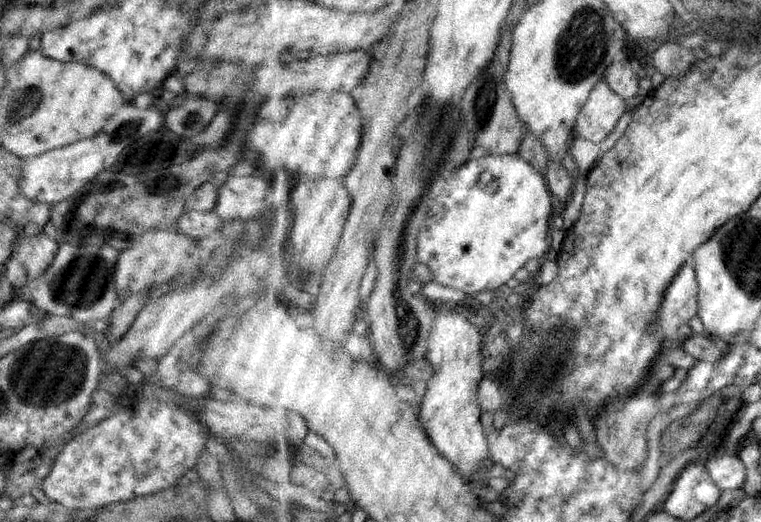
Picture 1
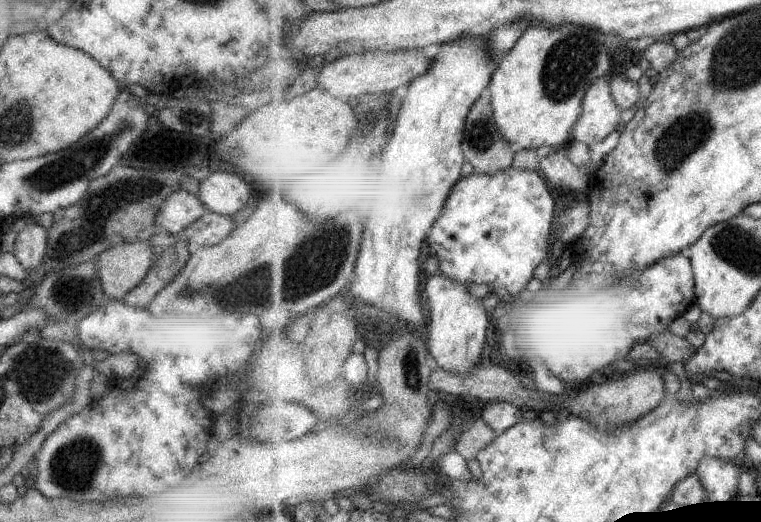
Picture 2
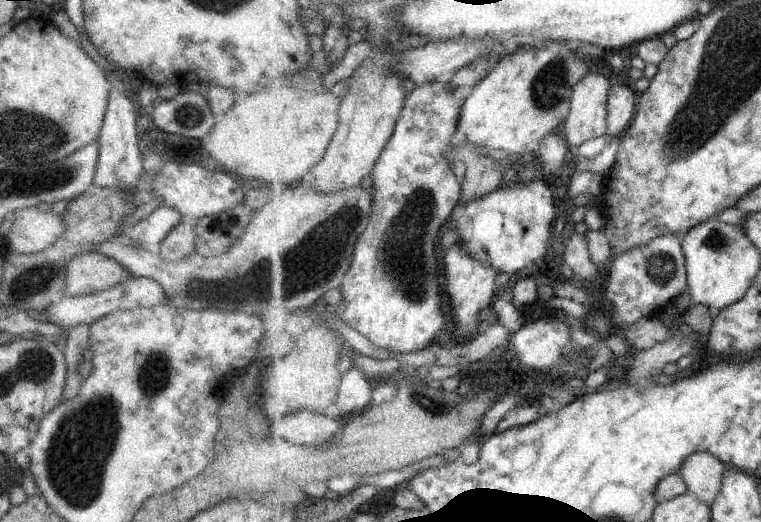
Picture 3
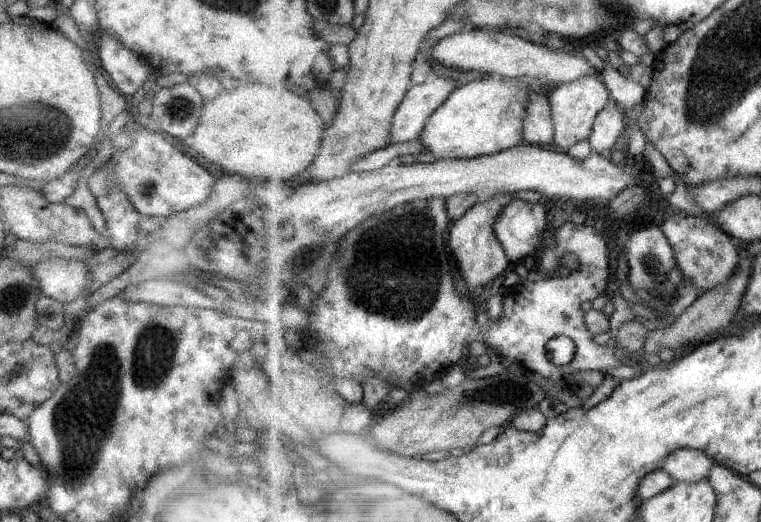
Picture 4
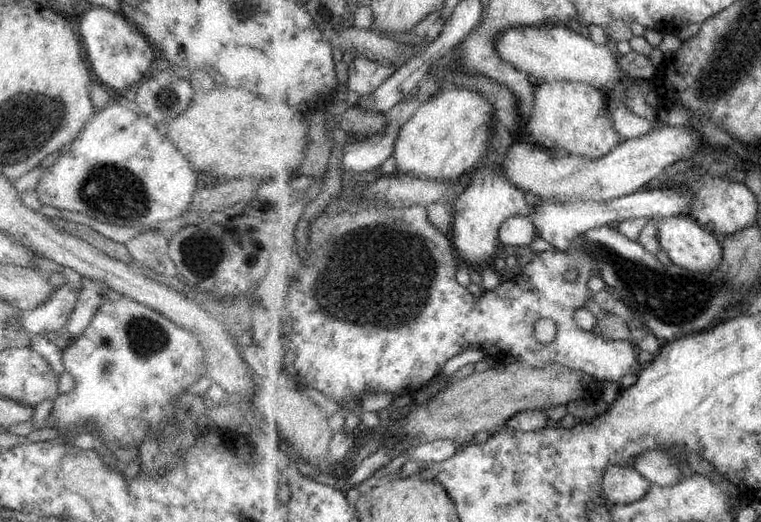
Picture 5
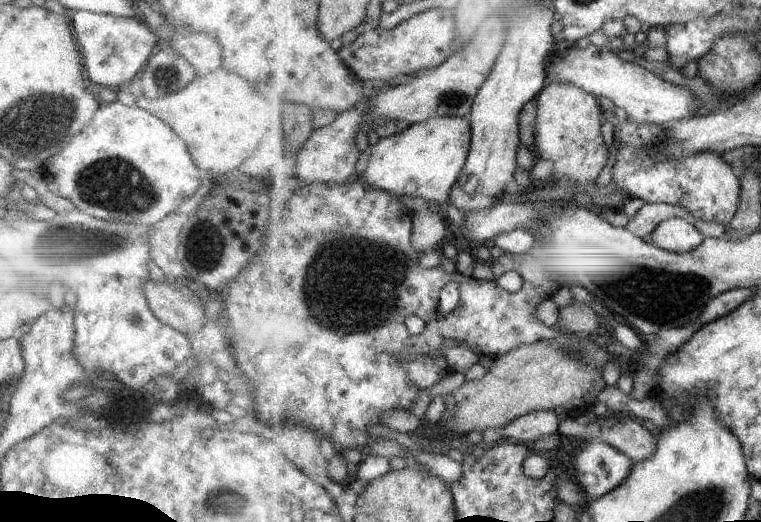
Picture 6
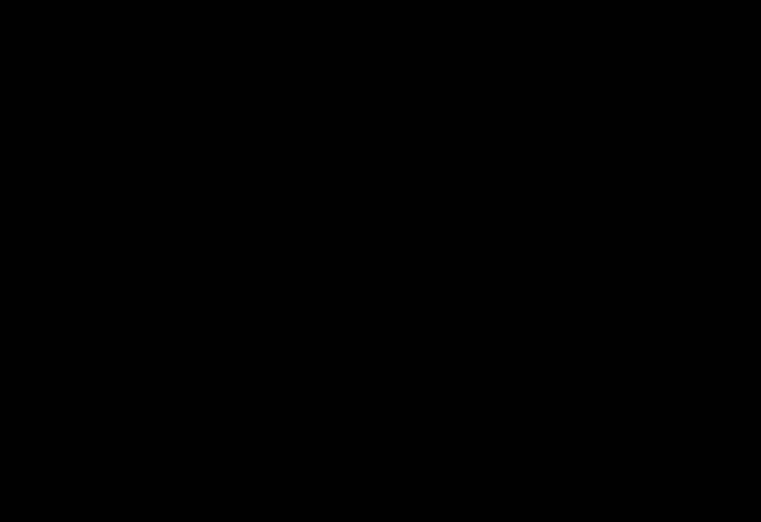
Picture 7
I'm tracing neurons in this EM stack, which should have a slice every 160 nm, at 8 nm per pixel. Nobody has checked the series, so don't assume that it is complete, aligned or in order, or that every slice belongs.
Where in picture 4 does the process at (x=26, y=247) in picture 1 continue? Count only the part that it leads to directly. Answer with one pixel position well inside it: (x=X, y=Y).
(x=28, y=215)

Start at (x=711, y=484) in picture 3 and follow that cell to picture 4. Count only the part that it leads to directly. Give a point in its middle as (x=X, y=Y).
(x=693, y=467)

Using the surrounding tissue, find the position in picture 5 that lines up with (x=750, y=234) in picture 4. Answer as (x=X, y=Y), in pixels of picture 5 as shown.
(x=755, y=238)

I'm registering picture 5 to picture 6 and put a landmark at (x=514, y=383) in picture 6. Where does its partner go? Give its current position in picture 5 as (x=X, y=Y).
(x=515, y=379)

